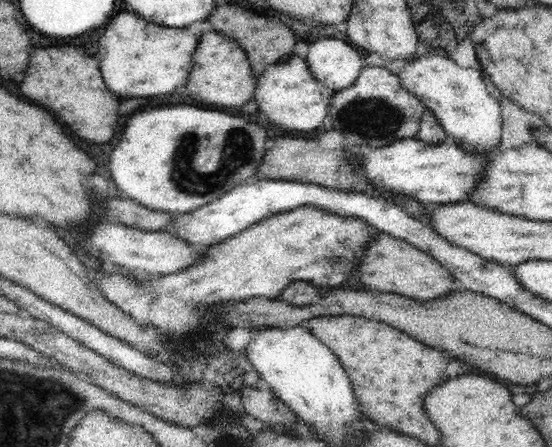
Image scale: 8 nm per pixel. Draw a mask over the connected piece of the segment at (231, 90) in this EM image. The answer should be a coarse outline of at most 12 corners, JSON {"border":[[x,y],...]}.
{"border":[[201,36],[190,96],[246,104],[256,78],[238,42]]}

